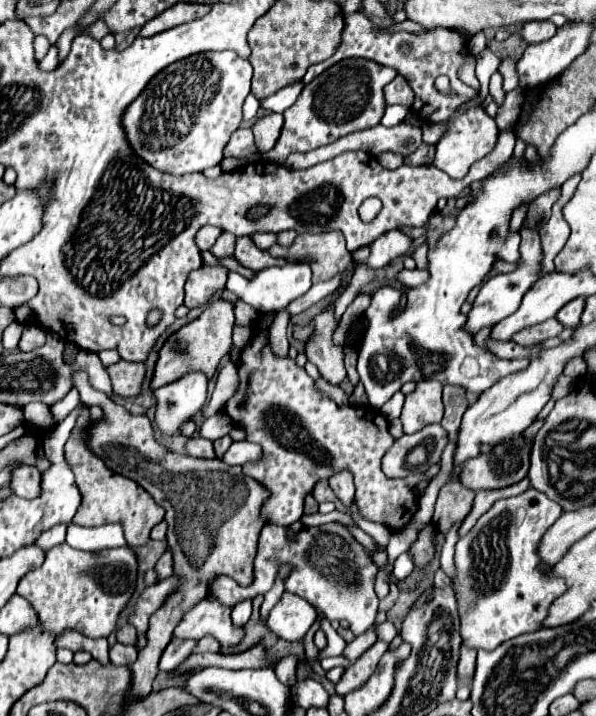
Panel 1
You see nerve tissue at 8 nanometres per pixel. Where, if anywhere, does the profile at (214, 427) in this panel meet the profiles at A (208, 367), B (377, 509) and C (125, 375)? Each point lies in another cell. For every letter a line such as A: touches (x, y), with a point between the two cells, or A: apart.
A: apart
B: touches (230, 416)
C: apart

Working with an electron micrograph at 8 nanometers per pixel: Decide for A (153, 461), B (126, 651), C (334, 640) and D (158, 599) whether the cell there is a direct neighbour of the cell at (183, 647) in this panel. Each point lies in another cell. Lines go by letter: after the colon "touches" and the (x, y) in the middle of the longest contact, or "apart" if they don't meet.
A: touches (162, 652)
B: apart
C: apart
D: apart

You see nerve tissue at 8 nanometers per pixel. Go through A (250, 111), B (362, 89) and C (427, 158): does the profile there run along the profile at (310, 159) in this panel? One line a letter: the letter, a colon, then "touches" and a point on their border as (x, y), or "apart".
A: apart
B: touches (330, 142)
C: touches (414, 151)

